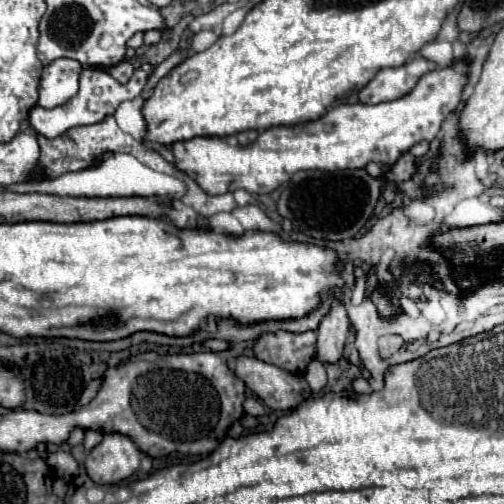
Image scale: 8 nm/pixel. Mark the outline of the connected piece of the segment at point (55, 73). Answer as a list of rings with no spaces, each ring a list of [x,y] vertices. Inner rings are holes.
[[[59,58],[53,60],[49,66],[45,66],[41,74],[37,106],[55,108],[73,98],[79,88],[81,70],[83,66],[71,58]]]

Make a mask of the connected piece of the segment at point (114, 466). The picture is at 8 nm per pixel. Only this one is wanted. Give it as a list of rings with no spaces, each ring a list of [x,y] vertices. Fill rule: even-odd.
[[[105,434],[103,442],[91,450],[85,460],[89,478],[99,486],[111,486],[135,474],[141,452],[123,434]]]

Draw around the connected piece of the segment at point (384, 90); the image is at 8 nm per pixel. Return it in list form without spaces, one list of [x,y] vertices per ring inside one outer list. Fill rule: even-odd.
[[[421,56],[409,60],[405,66],[399,68],[385,68],[365,88],[359,90],[359,102],[379,104],[387,100],[397,100],[405,96],[417,84],[417,80],[433,68],[437,68],[437,64],[431,64]]]

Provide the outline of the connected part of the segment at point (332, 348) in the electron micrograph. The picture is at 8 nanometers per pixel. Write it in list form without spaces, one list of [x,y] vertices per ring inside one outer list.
[[[333,302],[331,312],[319,324],[317,330],[317,354],[315,358],[323,364],[335,364],[343,358],[343,344],[349,334],[349,318],[341,302]]]

